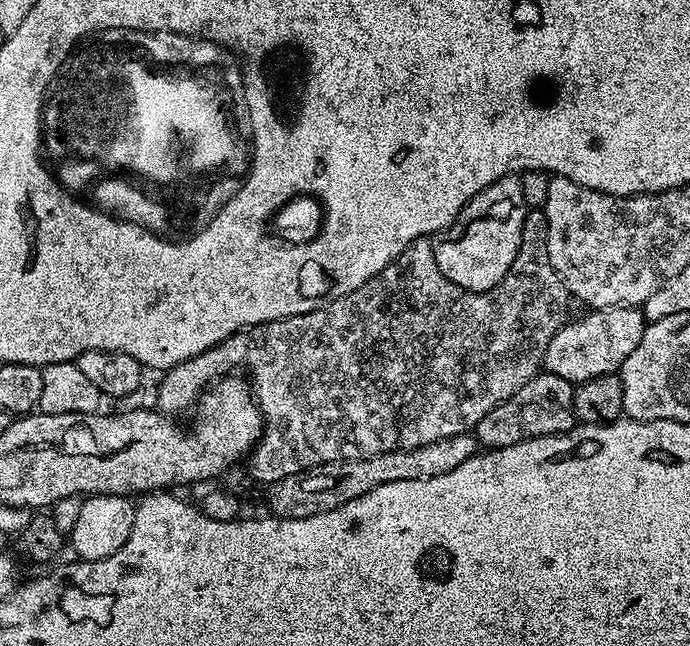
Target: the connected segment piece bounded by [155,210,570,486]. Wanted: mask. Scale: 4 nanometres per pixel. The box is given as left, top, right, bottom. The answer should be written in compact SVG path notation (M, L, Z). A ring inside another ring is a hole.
M530 210L522 222L522 238L520 249L502 282L485 292L467 292L460 288L442 270L438 270L438 262L434 262L434 250L431 239L415 240L398 258L394 258L378 274L374 274L358 290L347 292L345 296L337 296L311 308L309 312L303 312L297 316L288 316L284 320L273 320L271 324L253 324L247 330L241 330L235 336L228 336L220 344L215 344L210 350L190 358L186 362L178 362L178 366L167 369L156 388L155 407L165 416L179 417L179 412L184 412L193 407L200 399L201 391L209 384L237 371L236 368L243 362L246 367L253 368L256 373L250 376L254 385L254 395L259 403L261 413L270 418L266 428L266 442L261 442L252 449L247 457L246 465L252 471L252 476L263 486L270 486L290 474L307 472L310 468L318 468L321 464L339 464L341 460L361 460L377 456L383 452L394 450L410 450L418 446L426 446L430 442L445 440L451 436L462 436L471 433L506 398L518 394L530 378L541 371L544 363L544 355L550 346L550 338L558 334L558 330L570 316L570 293L565 284L558 278L554 266L550 266L550 254L548 253L548 223L546 214L542 210Z

